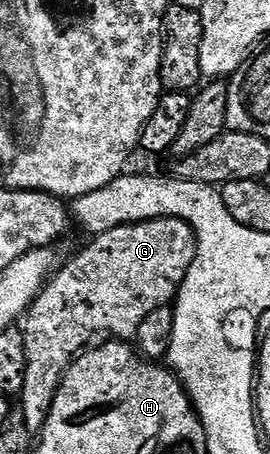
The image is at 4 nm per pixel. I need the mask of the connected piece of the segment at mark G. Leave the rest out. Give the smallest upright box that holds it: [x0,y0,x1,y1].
[23,219,196,385]

